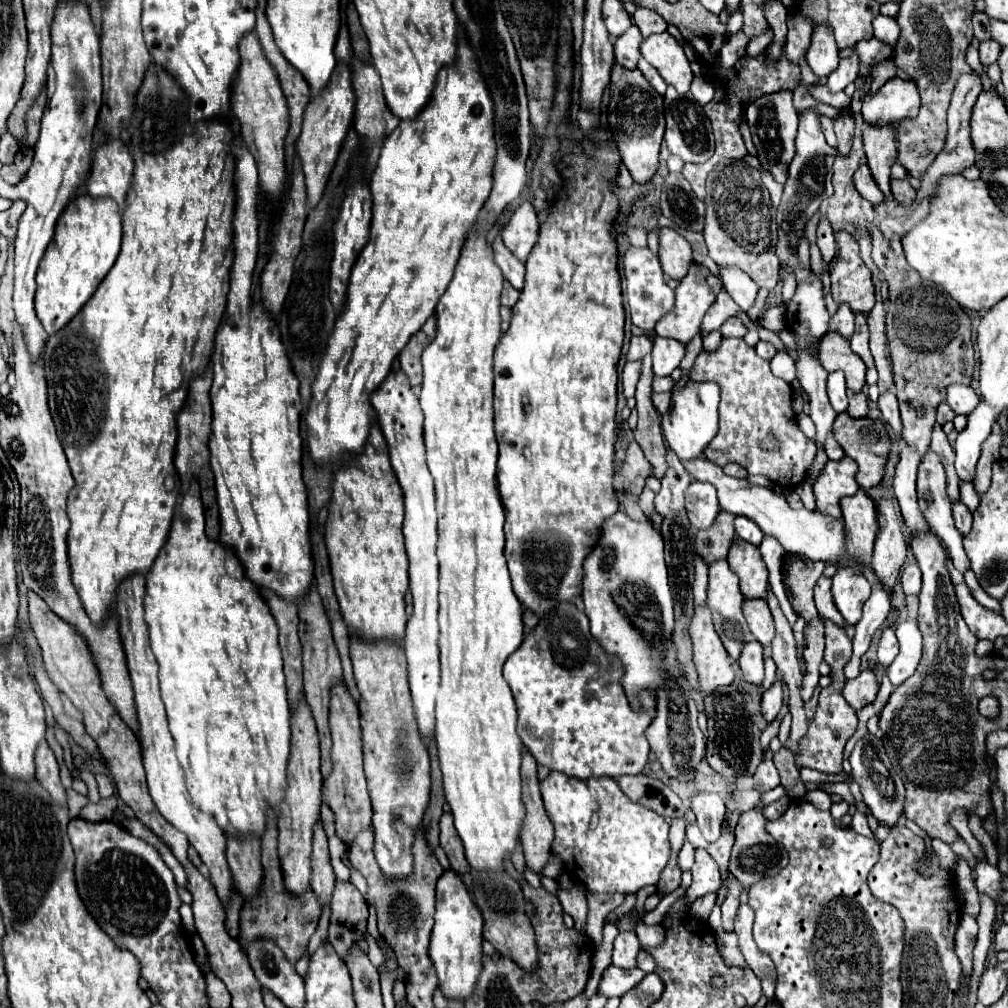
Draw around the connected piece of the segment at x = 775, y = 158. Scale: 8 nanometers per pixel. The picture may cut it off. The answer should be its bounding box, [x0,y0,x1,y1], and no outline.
[746,89,798,183]

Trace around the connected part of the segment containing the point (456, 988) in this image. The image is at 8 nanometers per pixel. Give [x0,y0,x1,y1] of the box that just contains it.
[430,869,484,1001]

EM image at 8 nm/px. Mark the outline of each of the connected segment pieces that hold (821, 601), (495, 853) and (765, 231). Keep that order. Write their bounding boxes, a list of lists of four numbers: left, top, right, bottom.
[[814,577,844,625],[420,229,524,871],[702,159,778,289]]

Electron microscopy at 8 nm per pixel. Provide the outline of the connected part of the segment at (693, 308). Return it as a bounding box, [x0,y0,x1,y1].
[656,263,721,343]

